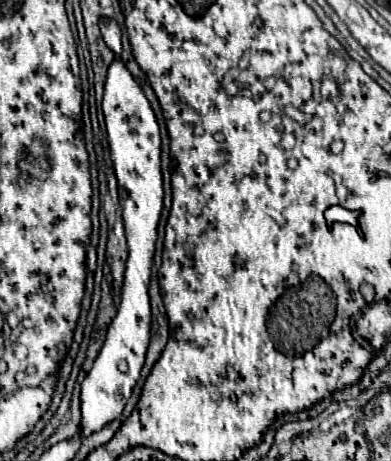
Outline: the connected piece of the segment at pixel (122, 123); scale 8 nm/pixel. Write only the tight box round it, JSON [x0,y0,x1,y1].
[82,18,163,432]

